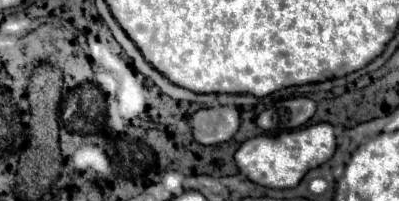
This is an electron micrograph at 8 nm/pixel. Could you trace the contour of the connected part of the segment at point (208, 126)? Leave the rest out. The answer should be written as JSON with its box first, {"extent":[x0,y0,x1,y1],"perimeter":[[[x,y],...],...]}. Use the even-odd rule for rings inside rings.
{"extent":[191,105,239,145],"perimeter":[[[233,105],[199,109],[191,119],[193,137],[203,145],[217,145],[229,141],[239,129],[239,111]]]}

